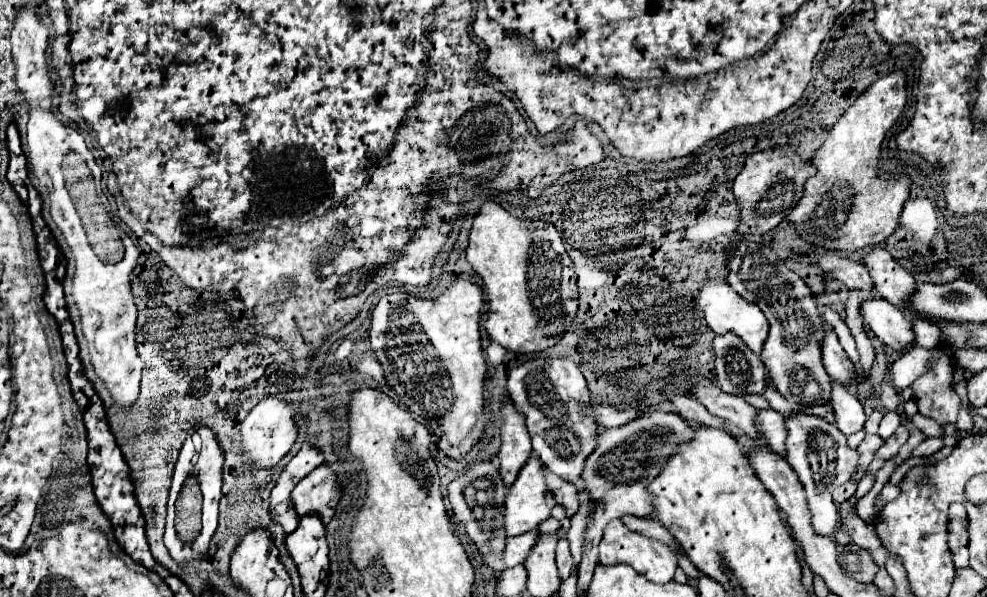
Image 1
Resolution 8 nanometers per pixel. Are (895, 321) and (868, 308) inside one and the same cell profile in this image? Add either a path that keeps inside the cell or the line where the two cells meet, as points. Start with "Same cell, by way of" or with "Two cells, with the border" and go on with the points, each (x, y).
Same cell, by way of (895, 319)

